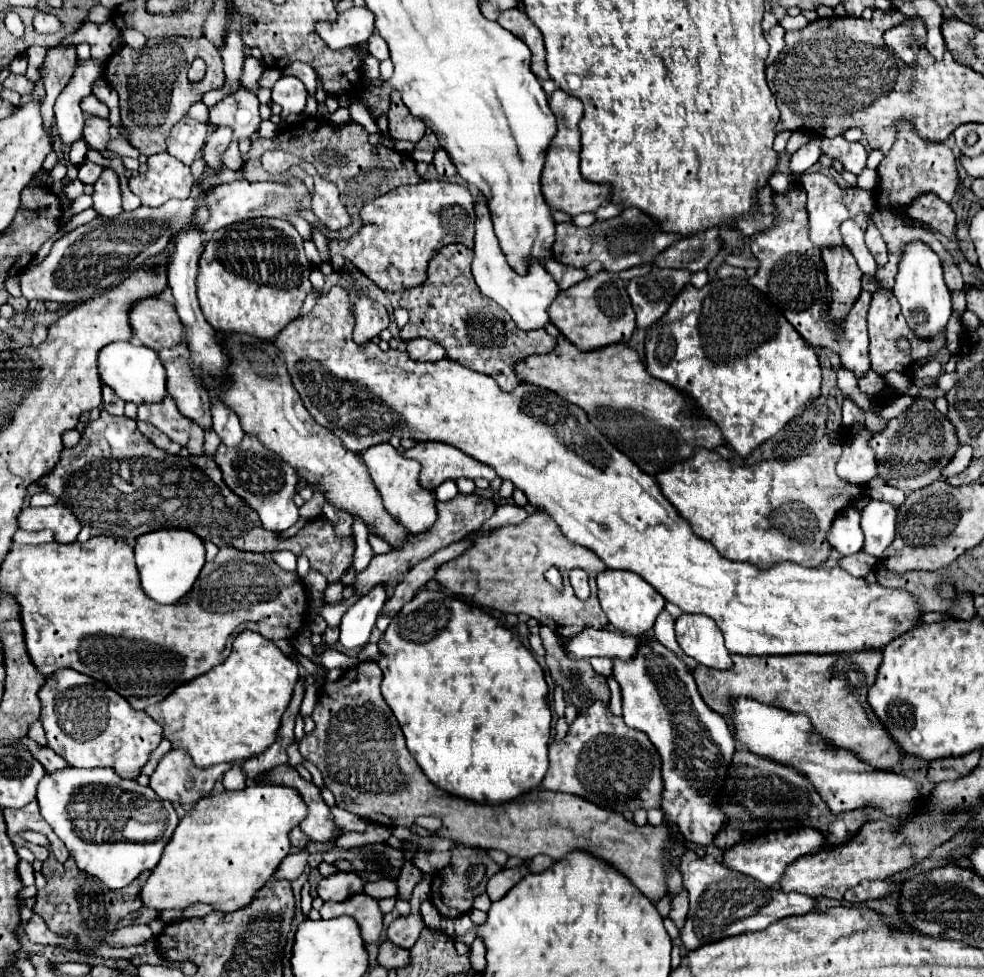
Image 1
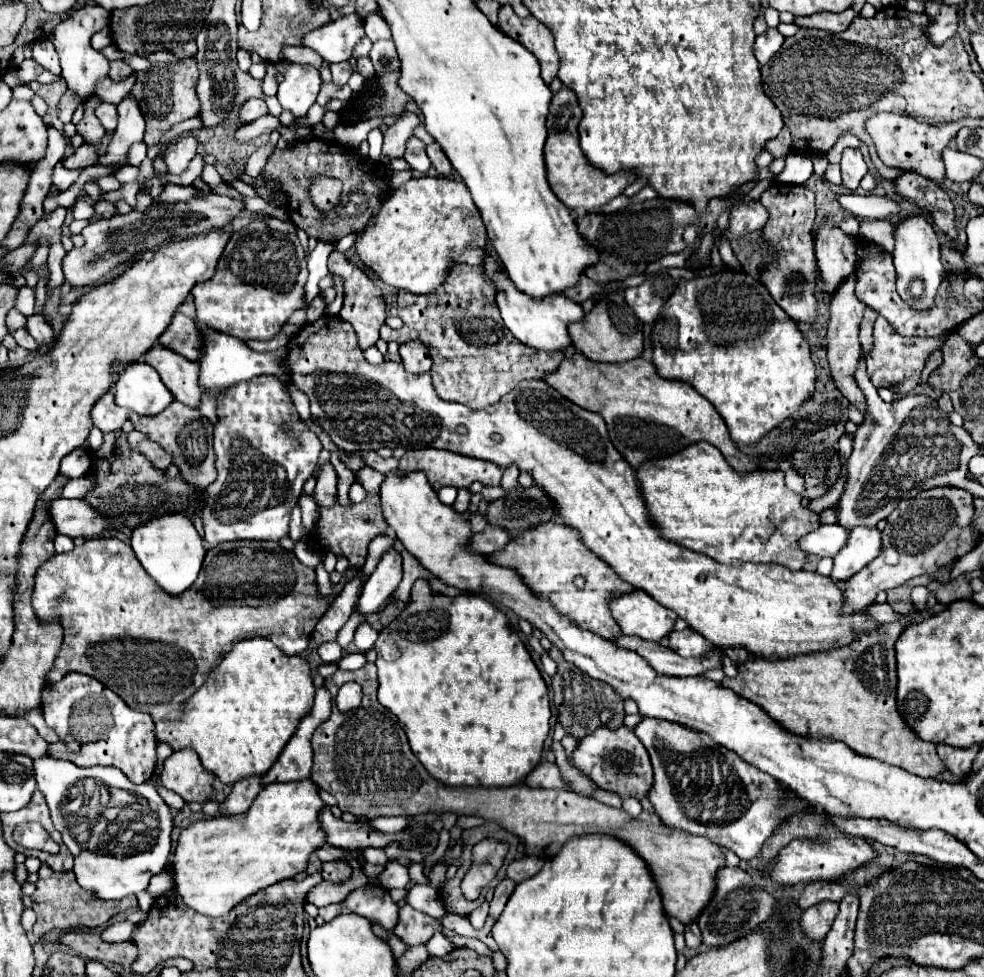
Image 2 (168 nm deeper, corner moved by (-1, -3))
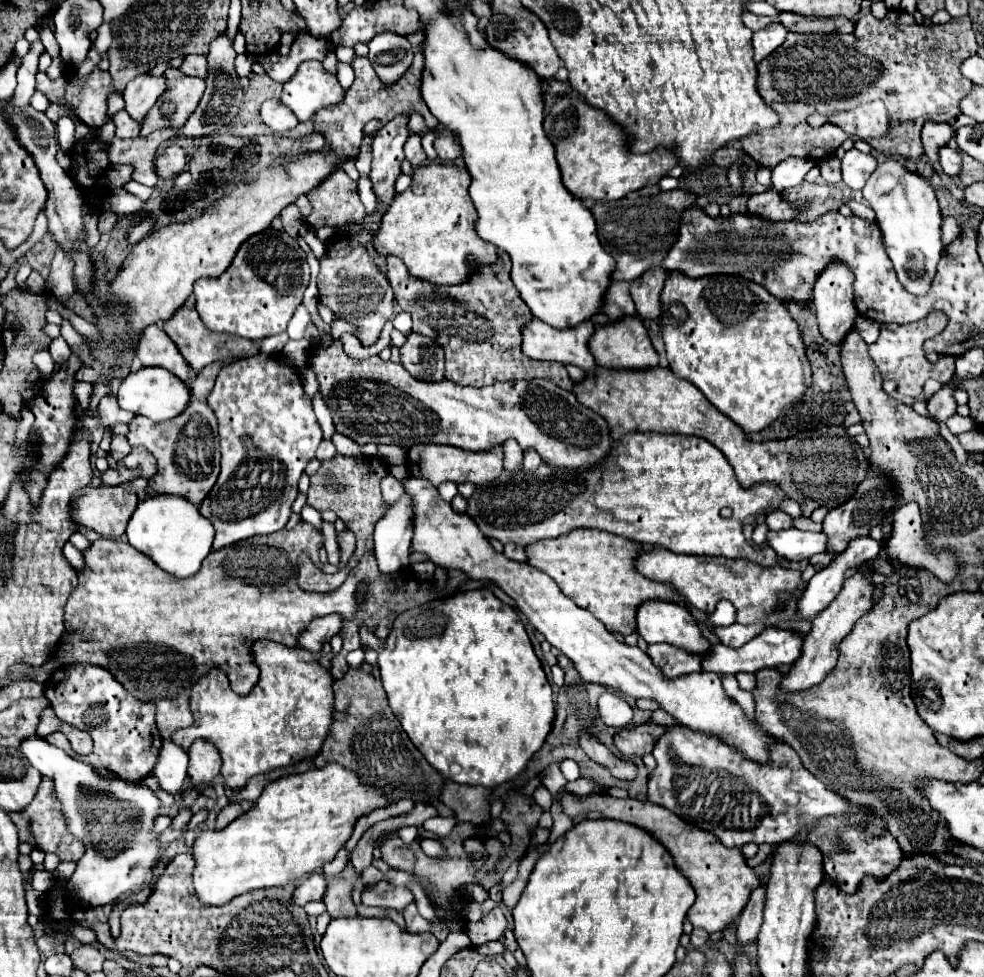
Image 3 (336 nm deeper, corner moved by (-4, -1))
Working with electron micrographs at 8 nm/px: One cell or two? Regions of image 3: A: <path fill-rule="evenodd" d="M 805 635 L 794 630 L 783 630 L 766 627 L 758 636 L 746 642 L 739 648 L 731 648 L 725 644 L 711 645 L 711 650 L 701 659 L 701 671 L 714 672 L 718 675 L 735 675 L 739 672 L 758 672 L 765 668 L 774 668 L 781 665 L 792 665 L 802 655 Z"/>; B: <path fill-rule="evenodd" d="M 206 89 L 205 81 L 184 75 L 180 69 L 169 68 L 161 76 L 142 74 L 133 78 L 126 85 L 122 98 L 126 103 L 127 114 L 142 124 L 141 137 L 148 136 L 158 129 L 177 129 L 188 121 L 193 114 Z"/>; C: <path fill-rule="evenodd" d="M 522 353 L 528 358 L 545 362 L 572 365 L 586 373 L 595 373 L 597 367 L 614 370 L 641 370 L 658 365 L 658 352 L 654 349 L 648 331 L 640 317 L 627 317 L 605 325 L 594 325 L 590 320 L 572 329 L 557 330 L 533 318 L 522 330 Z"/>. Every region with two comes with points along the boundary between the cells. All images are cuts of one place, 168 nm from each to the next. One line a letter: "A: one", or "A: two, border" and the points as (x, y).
A: one
B: two, border (164, 75), (167, 87), (145, 114), (141, 122)
C: two, border (595, 325), (587, 344), (597, 366)

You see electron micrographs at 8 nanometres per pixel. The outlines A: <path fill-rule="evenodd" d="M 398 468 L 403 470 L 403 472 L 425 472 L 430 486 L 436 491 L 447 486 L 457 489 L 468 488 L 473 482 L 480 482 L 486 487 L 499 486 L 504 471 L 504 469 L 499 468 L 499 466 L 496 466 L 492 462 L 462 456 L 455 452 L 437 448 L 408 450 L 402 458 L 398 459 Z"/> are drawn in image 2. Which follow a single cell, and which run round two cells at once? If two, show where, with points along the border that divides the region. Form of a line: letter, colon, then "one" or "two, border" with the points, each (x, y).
A: one

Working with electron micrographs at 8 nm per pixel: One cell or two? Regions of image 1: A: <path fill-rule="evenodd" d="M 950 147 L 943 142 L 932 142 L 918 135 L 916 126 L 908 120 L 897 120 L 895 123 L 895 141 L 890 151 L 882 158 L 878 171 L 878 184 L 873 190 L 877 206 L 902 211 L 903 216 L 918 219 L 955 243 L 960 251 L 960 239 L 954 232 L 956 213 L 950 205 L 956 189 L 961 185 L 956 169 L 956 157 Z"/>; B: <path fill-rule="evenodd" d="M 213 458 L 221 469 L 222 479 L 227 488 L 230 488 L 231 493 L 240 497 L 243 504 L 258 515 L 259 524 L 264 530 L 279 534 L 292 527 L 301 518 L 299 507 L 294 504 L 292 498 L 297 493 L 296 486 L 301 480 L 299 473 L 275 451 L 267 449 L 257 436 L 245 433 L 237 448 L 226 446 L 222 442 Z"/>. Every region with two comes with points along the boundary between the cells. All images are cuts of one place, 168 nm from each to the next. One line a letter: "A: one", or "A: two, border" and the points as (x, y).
A: two, border (949, 204), (935, 193), (925, 192), (916, 196), (900, 209)
B: one

